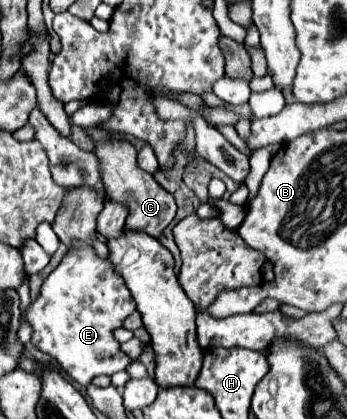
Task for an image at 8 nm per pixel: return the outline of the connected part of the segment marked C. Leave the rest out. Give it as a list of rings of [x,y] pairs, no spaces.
[[[126,139],[98,141],[98,143],[94,143],[94,155],[98,157],[100,177],[104,179],[102,183],[106,187],[106,193],[112,199],[128,203],[130,215],[128,215],[126,229],[138,229],[152,237],[158,237],[162,233],[162,229],[174,219],[176,203],[174,203],[174,197],[166,189],[162,189],[150,173],[146,173],[144,169],[138,167],[138,161],[136,161],[138,153],[132,147],[132,143],[128,143]]]

